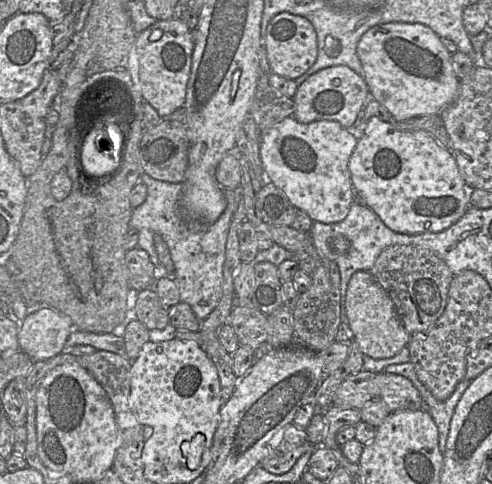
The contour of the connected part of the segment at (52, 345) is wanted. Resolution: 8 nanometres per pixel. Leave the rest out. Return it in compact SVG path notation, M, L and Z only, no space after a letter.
M42 307L19 323L18 342L20 349L34 362L43 361L62 353L69 335L76 330L68 315Z

